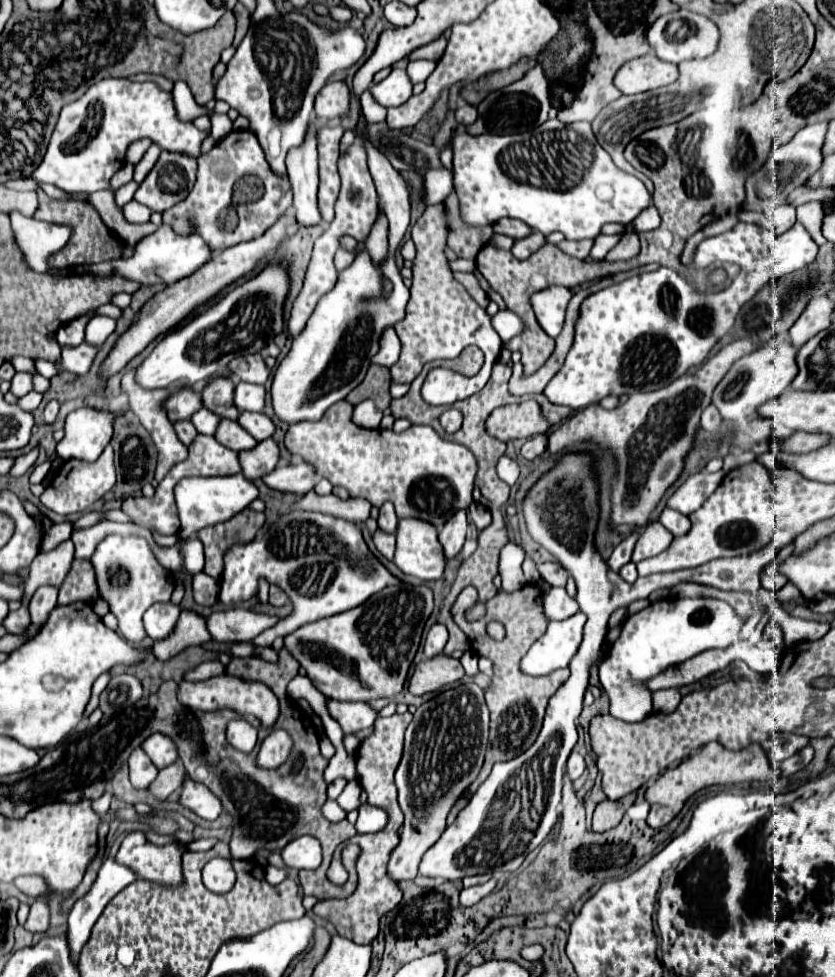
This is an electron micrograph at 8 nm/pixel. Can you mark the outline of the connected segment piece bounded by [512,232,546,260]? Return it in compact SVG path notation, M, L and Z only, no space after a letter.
M532 232L530 236L526 238L520 238L520 240L514 240L514 246L512 246L512 254L520 260L526 260L534 250L538 250L540 246L544 246L544 236L538 234L538 232Z

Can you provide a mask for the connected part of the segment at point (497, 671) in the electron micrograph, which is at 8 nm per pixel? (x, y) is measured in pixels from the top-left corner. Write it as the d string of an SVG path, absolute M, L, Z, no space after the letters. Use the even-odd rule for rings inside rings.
M526 584L520 590L510 592L510 594L500 590L494 598L490 598L486 602L486 614L480 620L470 622L470 620L466 620L466 612L474 604L478 604L476 592L473 586L462 590L456 604L452 606L452 614L454 614L454 622L468 636L472 652L486 656L488 660L492 660L492 666L494 666L492 682L486 688L486 704L490 708L490 750L486 752L484 766L476 778L476 782L480 786L480 782L484 782L488 778L488 774L496 762L512 760L518 754L526 752L534 744L534 740L538 738L540 728L542 728L546 704L548 704L550 696L554 696L558 686L570 676L570 672L568 672L568 668L564 668L564 670L554 670L548 676L528 676L520 670L520 660L526 656L530 646L546 632L546 626L548 626L548 618L544 614L542 592L536 584ZM488 620L500 620L506 626L504 640L496 642L486 634Z

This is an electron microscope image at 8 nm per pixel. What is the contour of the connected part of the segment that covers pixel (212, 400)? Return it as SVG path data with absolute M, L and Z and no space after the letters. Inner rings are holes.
M216 376L212 378L204 390L202 390L202 404L212 410L214 414L218 414L220 418L230 418L236 420L238 418L238 408L234 406L234 380L226 378L226 376Z

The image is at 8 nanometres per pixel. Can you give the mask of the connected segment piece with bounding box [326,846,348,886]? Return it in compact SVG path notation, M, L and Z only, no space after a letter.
M342 846L336 848L336 852L334 852L334 856L332 856L332 862L330 862L330 868L328 868L328 872L326 872L326 878L328 878L330 882L338 884L338 886L344 884L346 878L348 878L348 872L346 872L346 868L342 866L342 858L340 858L341 850Z

